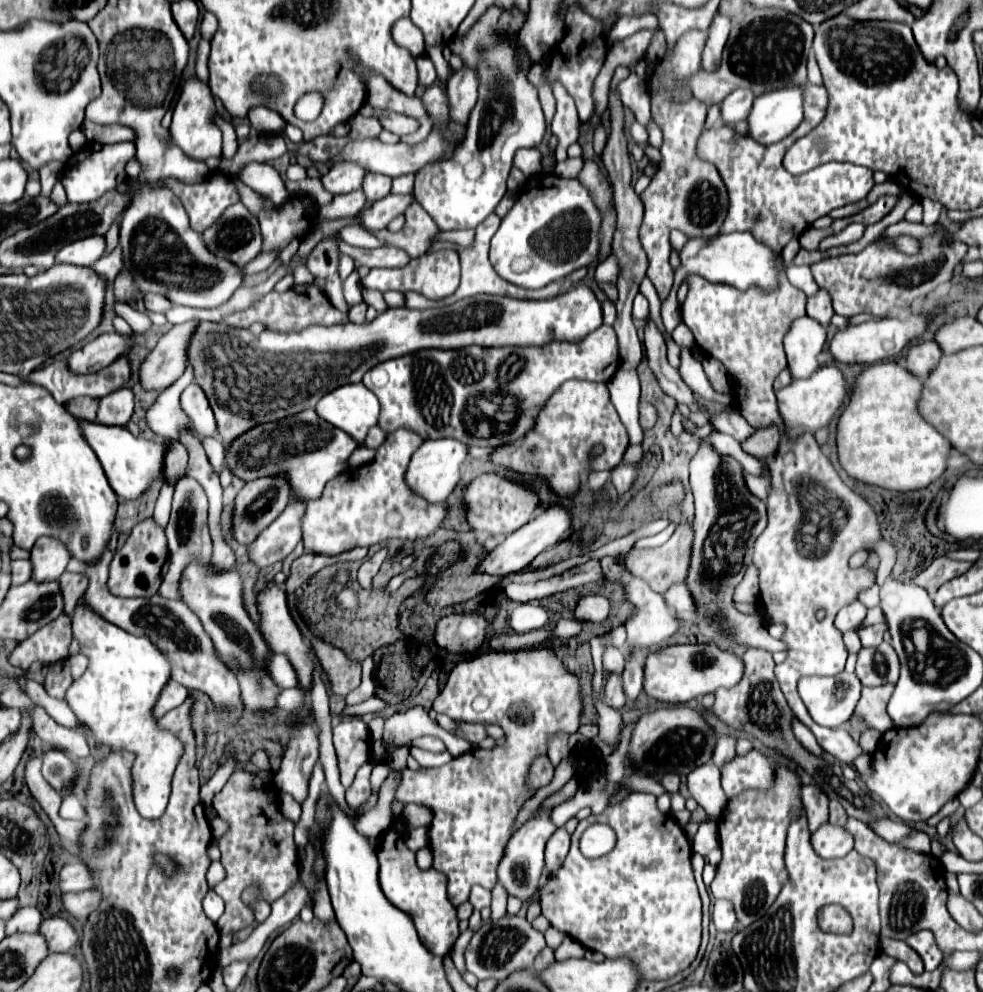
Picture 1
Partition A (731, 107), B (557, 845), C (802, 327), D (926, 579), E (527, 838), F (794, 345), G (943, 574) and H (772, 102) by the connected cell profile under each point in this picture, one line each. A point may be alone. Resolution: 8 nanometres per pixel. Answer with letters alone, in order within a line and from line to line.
A
B
C F
D G
E
H

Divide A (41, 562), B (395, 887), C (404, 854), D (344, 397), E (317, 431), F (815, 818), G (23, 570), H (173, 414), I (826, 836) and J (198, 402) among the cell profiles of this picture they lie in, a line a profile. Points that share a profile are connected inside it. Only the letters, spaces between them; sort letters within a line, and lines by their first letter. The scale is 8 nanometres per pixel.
A
B C
D
E
F
G
H
I
J

